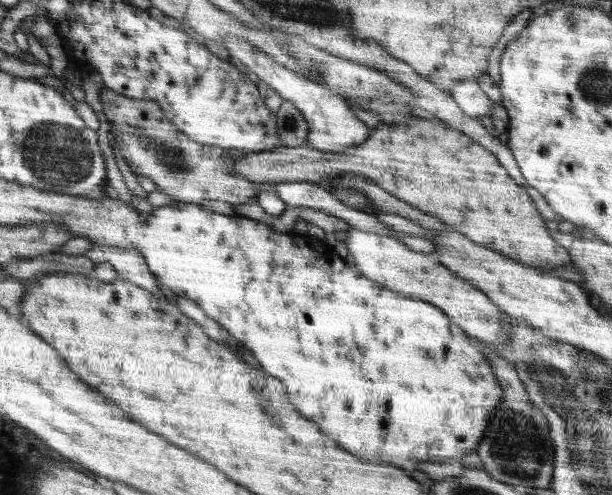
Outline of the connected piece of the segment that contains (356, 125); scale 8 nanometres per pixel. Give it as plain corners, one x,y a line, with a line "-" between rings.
225,33
221,43
225,45
231,56
237,57
241,63
249,67
249,70
257,74
259,80
265,81
271,90
277,91
281,98
291,101
297,109
300,109
301,113
304,113
304,118
310,124
307,145
311,148
339,153
353,148
369,138
373,129
354,115
345,98
332,92
329,88
309,80
308,77
301,76
296,71
283,67
280,63
275,63
263,51
256,49
247,39

